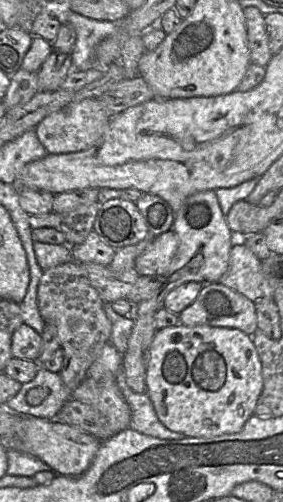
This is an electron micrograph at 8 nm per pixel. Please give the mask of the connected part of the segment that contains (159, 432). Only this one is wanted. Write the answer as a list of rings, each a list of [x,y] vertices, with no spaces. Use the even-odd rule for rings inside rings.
[[[123,363],[122,369],[117,375],[117,384],[131,409],[130,429],[158,439],[180,440],[186,438],[182,433],[171,431],[162,424],[146,392],[139,394],[127,386]]]

